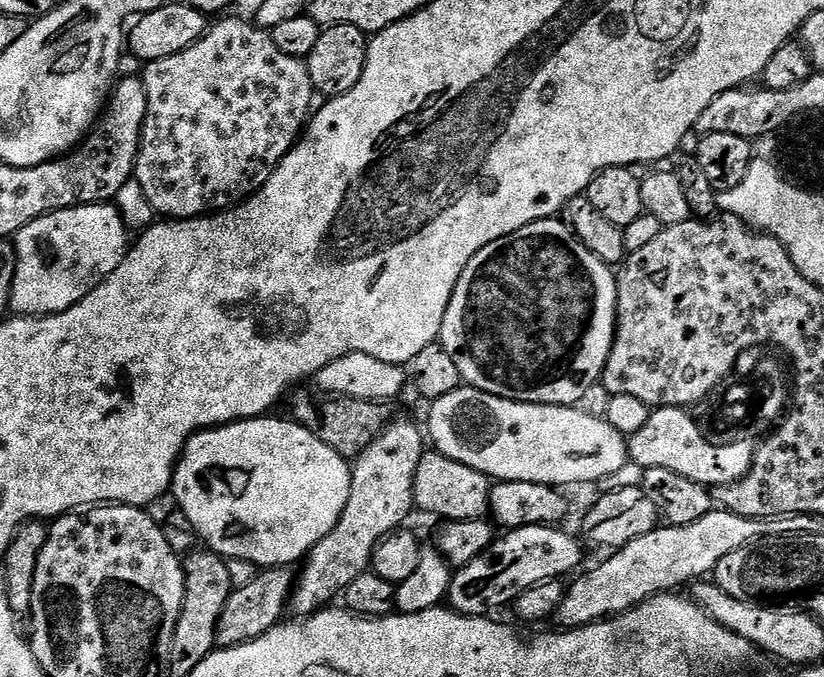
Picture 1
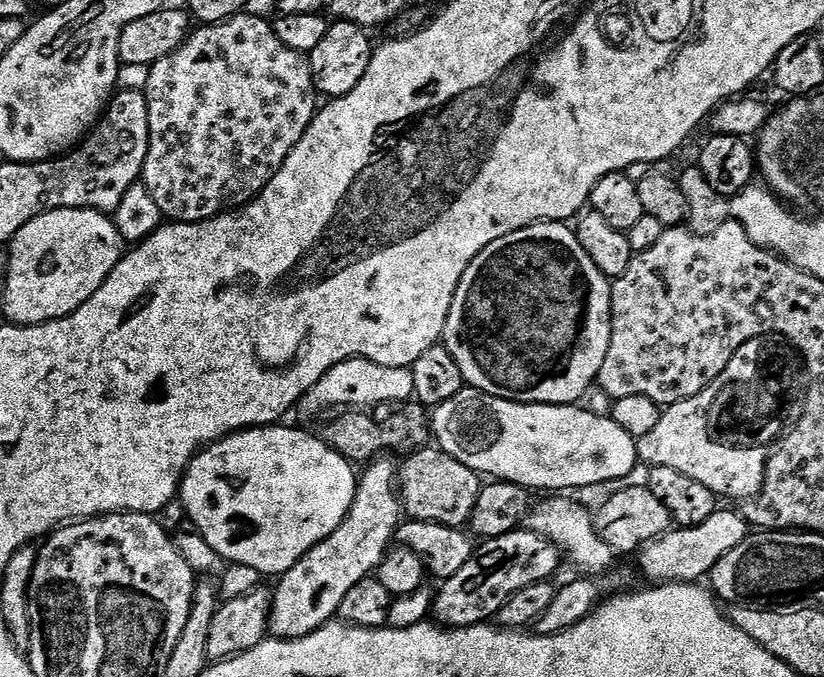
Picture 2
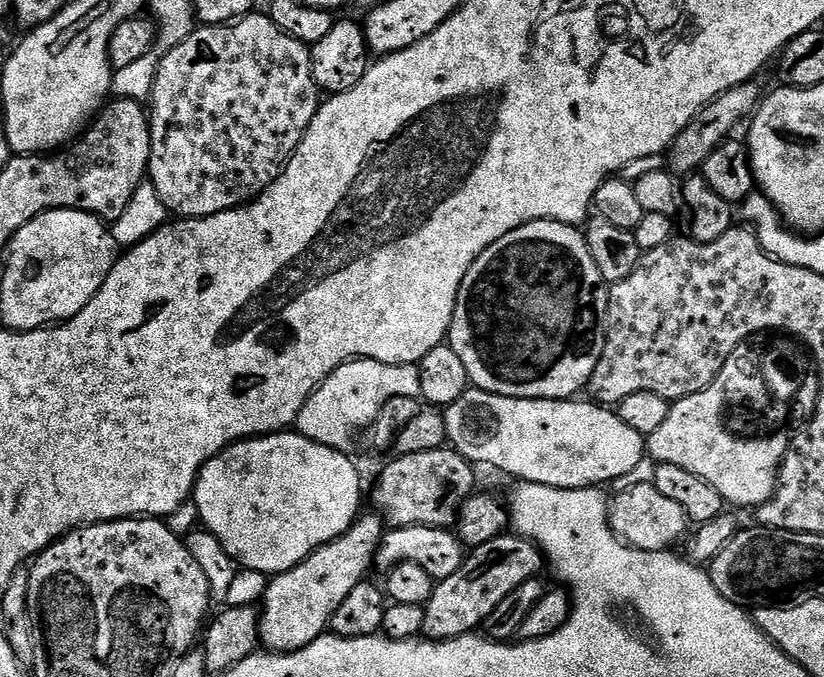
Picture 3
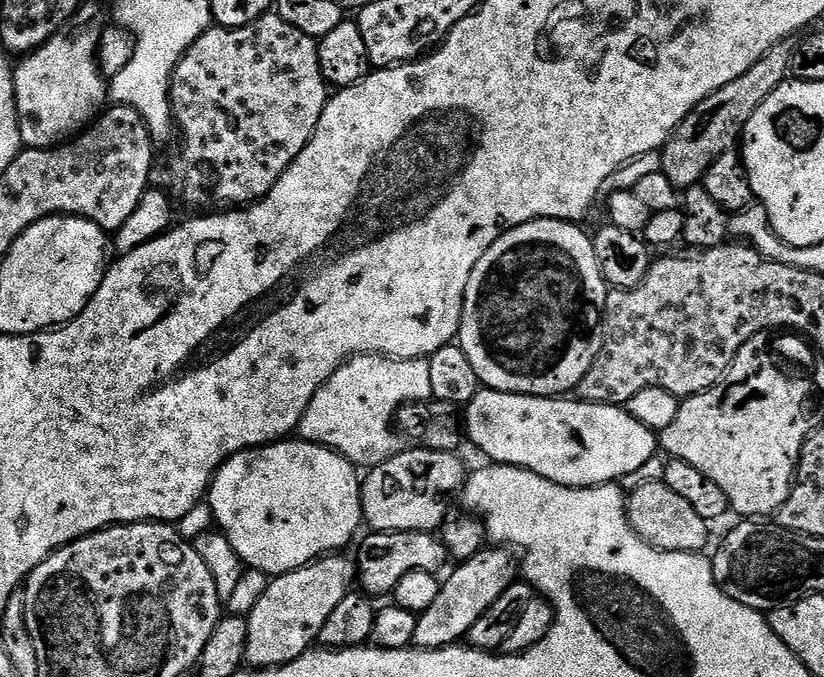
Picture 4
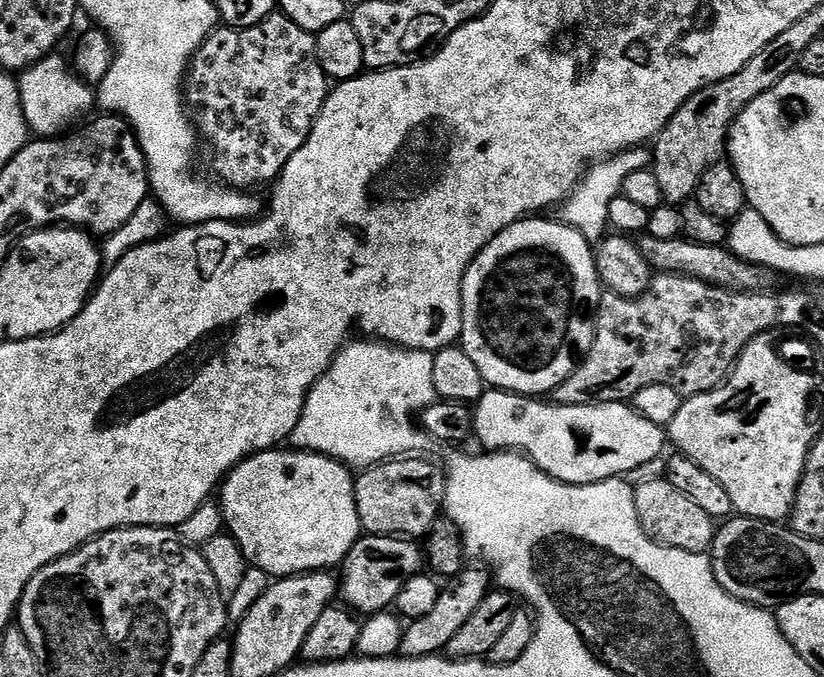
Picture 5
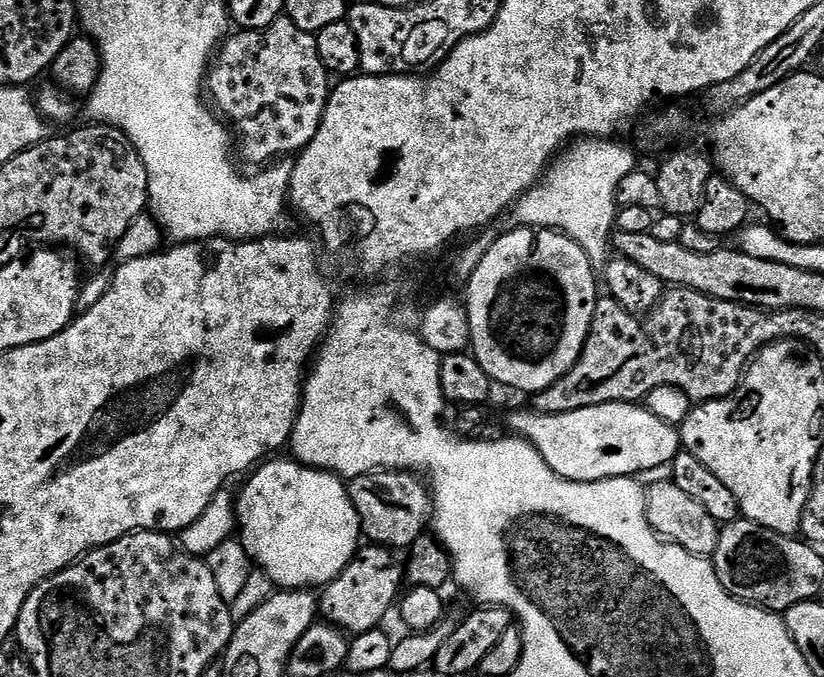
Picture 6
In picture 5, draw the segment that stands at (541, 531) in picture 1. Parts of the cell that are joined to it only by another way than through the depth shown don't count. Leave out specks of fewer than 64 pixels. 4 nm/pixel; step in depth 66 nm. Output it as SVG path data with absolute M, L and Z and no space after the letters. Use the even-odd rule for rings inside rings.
M480 566L465 567L463 572L451 577L441 587L440 597L437 604L434 605L434 610L430 610L430 614L426 614L422 618L411 621L404 628L400 639L399 655L410 660L422 660L426 656L443 653L447 649L450 638L454 638L454 634L458 634L458 630L462 630L462 626L469 621L470 614L474 614L474 610L478 610L478 606L482 606L489 591L489 573Z

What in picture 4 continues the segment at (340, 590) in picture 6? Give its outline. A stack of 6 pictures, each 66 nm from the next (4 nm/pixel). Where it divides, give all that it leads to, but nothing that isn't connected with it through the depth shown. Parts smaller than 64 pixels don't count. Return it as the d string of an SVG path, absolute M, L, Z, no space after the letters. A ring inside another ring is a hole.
M372 532L361 542L360 553L354 556L359 587L361 584L365 588L361 589L372 598L395 593L398 582L411 572L443 573L444 563L449 560L444 544L431 532Z

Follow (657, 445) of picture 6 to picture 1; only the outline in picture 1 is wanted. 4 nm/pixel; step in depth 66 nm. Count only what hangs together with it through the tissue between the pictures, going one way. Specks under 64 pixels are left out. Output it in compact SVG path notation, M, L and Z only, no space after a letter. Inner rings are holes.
M461 386L446 394L446 398L431 401L429 408L432 409L428 412L426 432L431 447L446 458L454 458L454 462L462 462L496 482L517 480L557 486L568 482L600 481L622 469L629 461L626 437L618 434L618 430L599 415L579 412L581 409L576 406L523 404L491 396L477 388Z

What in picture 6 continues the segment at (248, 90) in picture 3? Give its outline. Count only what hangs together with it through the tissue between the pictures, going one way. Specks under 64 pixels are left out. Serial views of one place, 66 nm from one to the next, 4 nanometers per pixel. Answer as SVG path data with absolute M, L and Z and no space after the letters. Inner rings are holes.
M281 18L265 28L250 28L237 33L221 43L209 67L206 96L211 107L234 129L238 152L244 155L245 162L256 164L252 166L268 166L281 158L288 158L288 155L299 154L312 141L314 134L318 134L318 126L328 105L330 74L326 66L322 66L322 58L318 58L315 35L298 30L292 20Z

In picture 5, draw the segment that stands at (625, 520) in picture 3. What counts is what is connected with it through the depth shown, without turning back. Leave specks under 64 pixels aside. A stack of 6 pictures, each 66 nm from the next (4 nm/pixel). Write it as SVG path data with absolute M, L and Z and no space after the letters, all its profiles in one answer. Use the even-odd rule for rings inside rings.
M666 478L645 482L636 486L634 491L640 524L653 541L670 548L701 554L711 549L712 539L716 537L717 521L713 520L710 514L706 514L706 510L700 509L691 498L686 498L686 494L670 486Z

